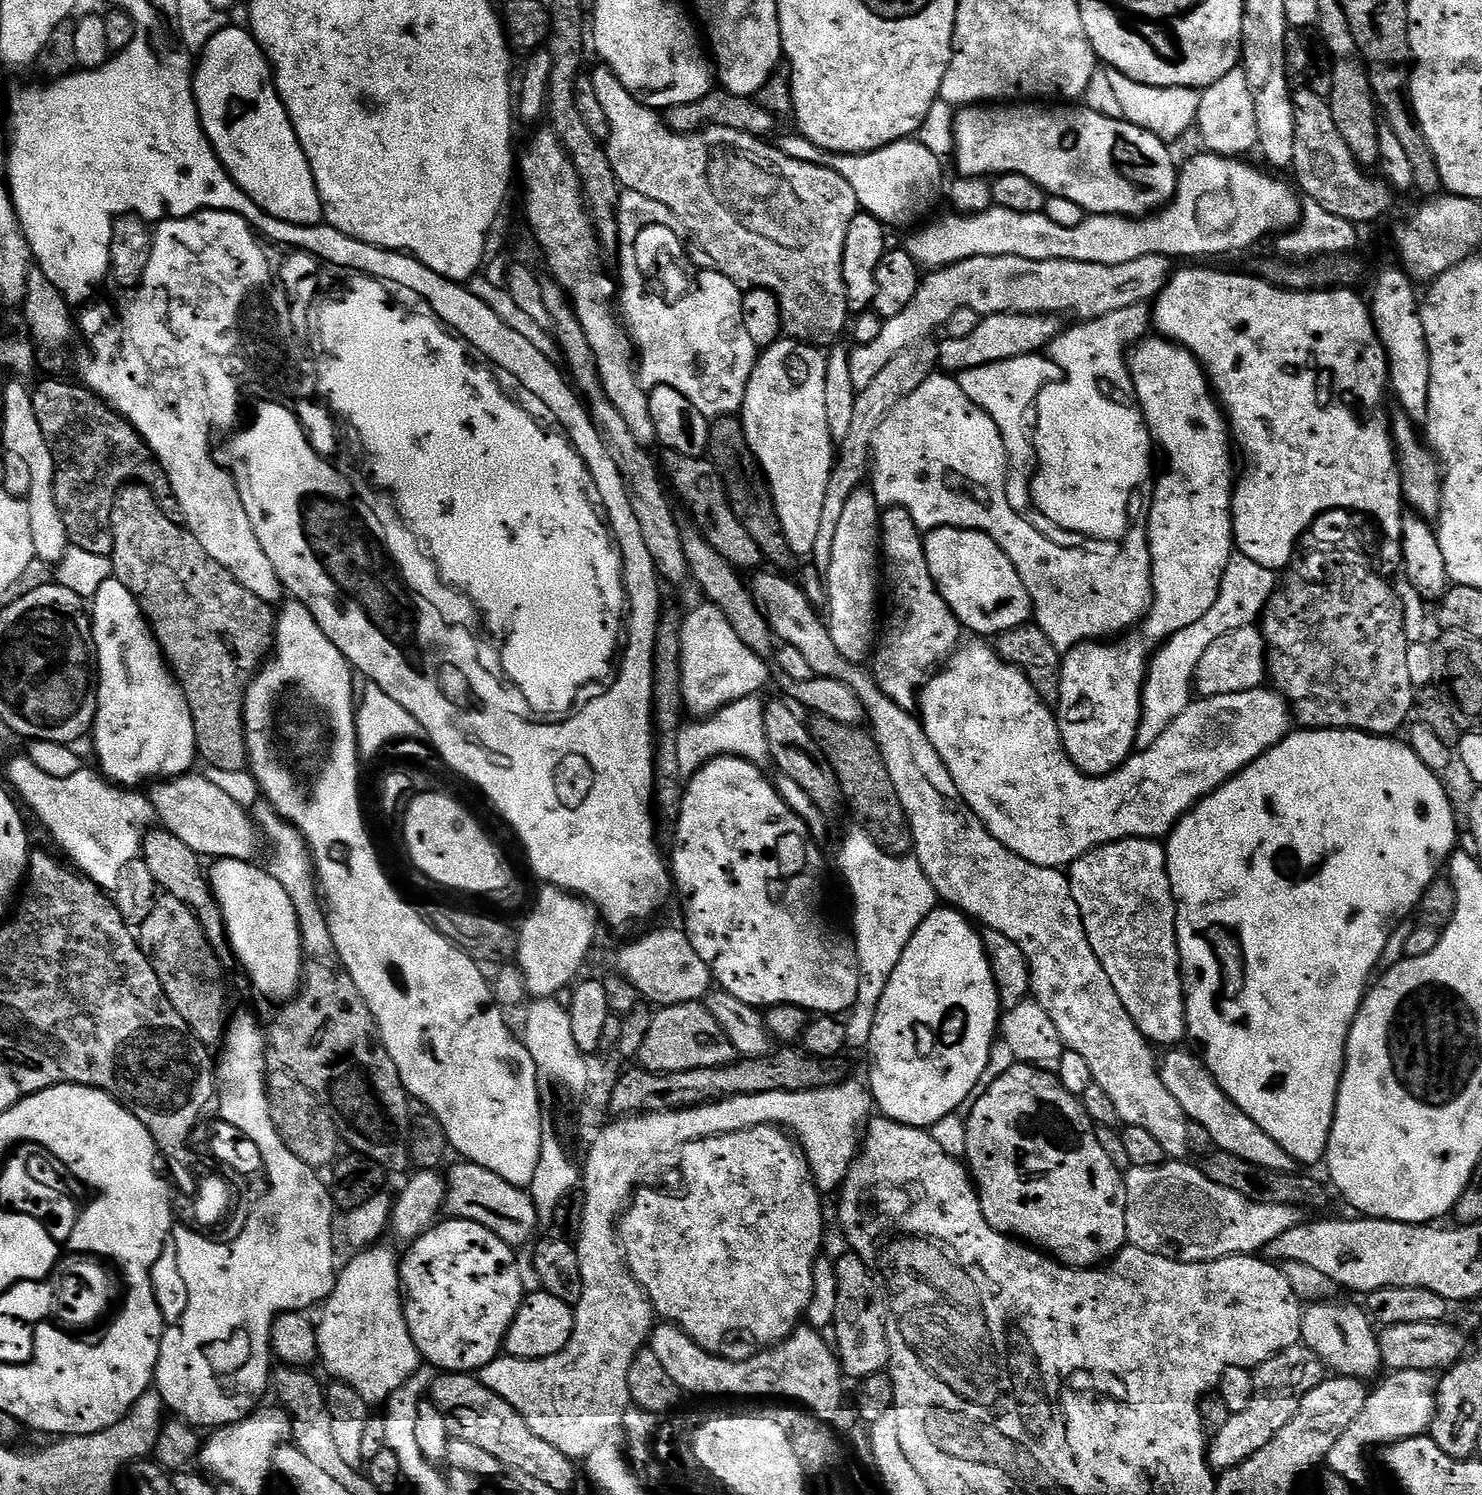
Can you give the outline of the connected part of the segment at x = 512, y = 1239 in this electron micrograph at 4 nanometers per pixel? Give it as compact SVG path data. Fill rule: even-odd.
M459 1162L446 1172L446 1195L442 1204L449 1217L458 1220L478 1222L478 1226L486 1226L502 1242L519 1246L537 1235L538 1217L531 1195L523 1188L516 1188L506 1178L498 1178L490 1170L477 1164ZM532 1236L532 1237L531 1237Z

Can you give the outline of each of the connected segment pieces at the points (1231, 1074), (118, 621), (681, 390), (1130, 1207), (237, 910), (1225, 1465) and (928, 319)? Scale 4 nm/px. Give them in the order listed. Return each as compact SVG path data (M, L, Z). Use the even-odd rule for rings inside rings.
M1313 728L1289 731L1288 735L1279 740L1266 754L1262 754L1257 760L1250 762L1250 766L1243 768L1239 774L1230 777L1221 788L1214 789L1212 793L1195 804L1166 837L1168 877L1176 903L1176 941L1180 951L1180 974L1184 978L1184 1017L1188 1023L1187 1039L1193 1040L1200 1047L1198 1049L1200 1059L1204 1061L1204 1065L1210 1070L1210 1074L1218 1082L1220 1089L1234 1102L1234 1106L1238 1106L1238 1110L1242 1110L1242 1114L1246 1114L1246 1118L1250 1118L1250 1122L1254 1122L1254 1126L1258 1126L1266 1134L1270 1134L1270 1138L1274 1138L1274 1142L1278 1142L1278 1146L1282 1146L1282 1150L1286 1150L1286 1154L1293 1156L1297 1165L1300 1166L1316 1164L1319 1160L1321 1163L1325 1159L1328 1139L1332 1133L1332 1123L1336 1117L1336 1099L1340 1089L1340 1080L1344 1076L1344 1056L1348 1052L1348 1035L1352 1029L1352 1023L1356 1021L1360 1004L1364 1001L1370 987L1370 981L1376 972L1376 963L1382 955L1382 950L1386 947L1387 939L1390 938L1397 921L1401 918L1411 917L1417 911L1424 892L1430 887L1432 881L1441 875L1446 861L1457 847L1456 816L1452 813L1452 800L1448 797L1443 782L1440 781L1443 779L1426 766L1422 766L1418 754L1414 754L1414 750L1408 743L1403 739L1396 739L1400 738L1372 736L1368 732L1353 732L1347 728Z
M115 578L103 582L96 596L90 600L90 643L94 649L94 664L98 669L98 683L94 688L96 717L92 719L90 737L96 760L100 763L99 775L113 786L136 790L144 786L140 784L147 780L163 782L191 773L192 763L197 763L198 753L190 706L160 651L160 643L148 627L144 613L137 607L129 591Z
M716 271L712 276L704 276L704 280L700 280L700 289L693 294L692 300L684 300L678 310L666 310L661 316L660 312L654 310L636 308L632 315L630 332L638 349L638 375L641 386L645 390L670 386L678 390L678 394L685 396L703 416L709 418L739 413L744 404L750 374L758 359L757 345L744 342L748 340L748 335L742 322L743 301L741 288L730 282L730 278ZM660 319L664 319L664 336L656 336Z
M1165 1162L1159 1166L1142 1166L1141 1168L1129 1168L1124 1176L1124 1189L1126 1190L1126 1234L1128 1235L1128 1244L1138 1250L1147 1252L1159 1252L1167 1254L1173 1258L1179 1258L1185 1264L1205 1264L1208 1260L1221 1260L1227 1256L1251 1256L1267 1249L1278 1234L1286 1234L1286 1230L1293 1229L1294 1226L1304 1222L1303 1209L1290 1206L1274 1206L1273 1204L1259 1204L1234 1190L1226 1190L1226 1186L1218 1186L1218 1182L1210 1182L1206 1174L1199 1167L1196 1168L1189 1162Z
M217 859L210 868L210 883L212 892L222 912L224 931L228 938L231 955L248 971L252 984L260 996L268 1000L288 1002L299 993L302 987L302 977L306 971L306 957L302 944L302 934L298 926L298 914L290 896L282 890L282 886L269 871L255 868L255 863L246 860Z
M1298 1343L1293 1348L1288 1348L1285 1352L1272 1356L1265 1364L1258 1365L1252 1372L1252 1377L1254 1378L1254 1398L1250 1402L1250 1406L1246 1406L1246 1410L1241 1412L1231 1413L1227 1417L1229 1420L1217 1430L1216 1437L1211 1437L1208 1446L1209 1468L1223 1474L1228 1469L1238 1466L1246 1458L1258 1454L1258 1450L1262 1450L1262 1446L1266 1446L1271 1442L1282 1430L1282 1426L1286 1426L1286 1422L1290 1422L1290 1418L1294 1418L1294 1414L1298 1414L1300 1399L1306 1394L1310 1394L1310 1390L1314 1390L1314 1386L1318 1386L1320 1381L1325 1379L1325 1376L1326 1369L1324 1363L1312 1353L1311 1348L1305 1348L1303 1343Z
M971 256L925 275L910 306L902 314L884 320L881 334L869 345L851 349L849 358L853 386L857 390L870 385L896 355L925 338L935 328L943 329L958 310L972 308L977 317L1013 312L1016 316L1076 316L1077 321L1097 320L1100 316L1126 310L1135 304L1155 301L1170 279L1169 257L1147 256L1118 266L1073 260L1031 260L1017 256Z

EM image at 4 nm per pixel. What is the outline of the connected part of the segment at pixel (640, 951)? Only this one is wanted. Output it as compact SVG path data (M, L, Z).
M656 928L641 940L626 945L616 955L608 954L604 958L606 965L614 966L613 971L634 986L641 1001L652 1006L669 1008L695 1004L703 1001L714 988L712 972L706 962L698 958L698 950L694 950L688 933L676 928Z

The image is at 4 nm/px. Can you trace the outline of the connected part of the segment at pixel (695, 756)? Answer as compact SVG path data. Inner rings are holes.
M748 697L727 704L716 713L701 720L694 720L681 727L678 736L678 768L682 778L690 778L704 764L716 757L742 757L754 764L763 765L770 758L766 742L764 704L759 697Z

